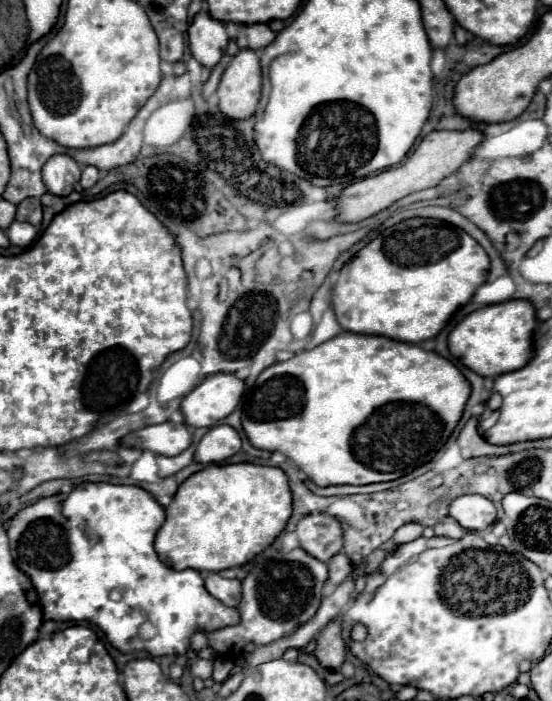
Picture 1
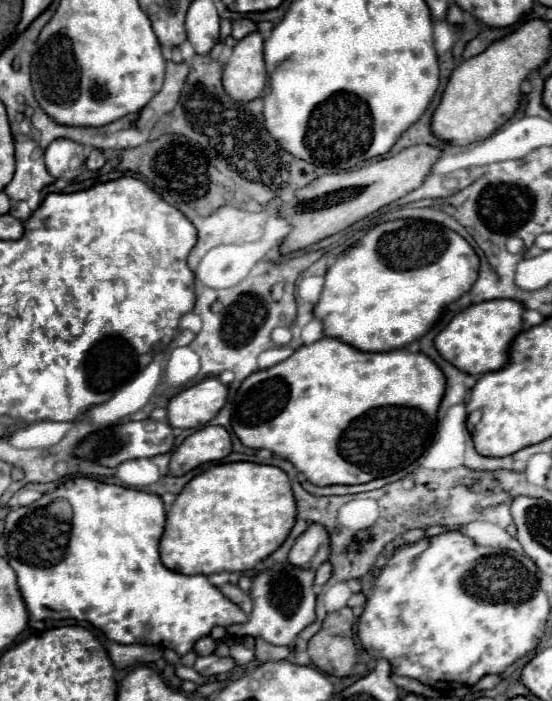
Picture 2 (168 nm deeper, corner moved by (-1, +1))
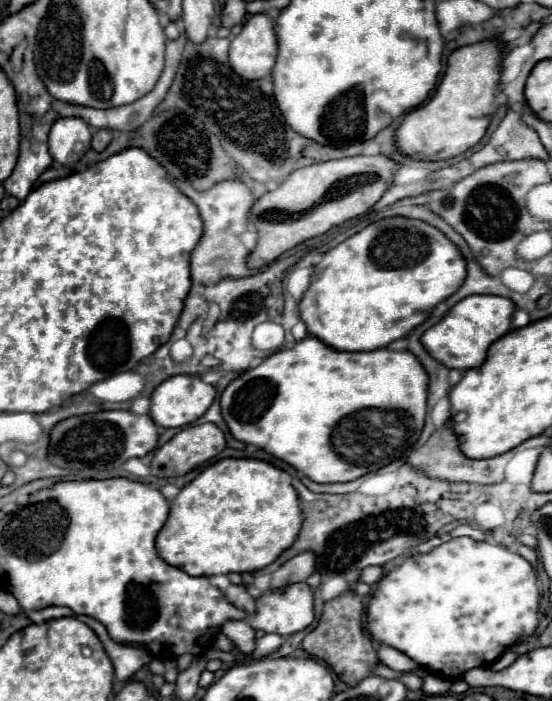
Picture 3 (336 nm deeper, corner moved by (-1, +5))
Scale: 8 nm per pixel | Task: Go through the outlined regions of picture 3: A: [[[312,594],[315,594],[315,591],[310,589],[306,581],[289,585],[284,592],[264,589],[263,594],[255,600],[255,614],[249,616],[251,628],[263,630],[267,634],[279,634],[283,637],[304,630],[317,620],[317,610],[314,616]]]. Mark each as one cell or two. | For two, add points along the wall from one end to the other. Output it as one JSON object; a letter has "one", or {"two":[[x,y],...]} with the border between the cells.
{"A":"one"}

